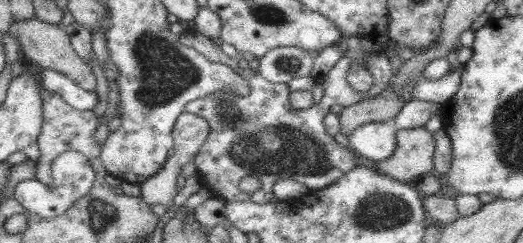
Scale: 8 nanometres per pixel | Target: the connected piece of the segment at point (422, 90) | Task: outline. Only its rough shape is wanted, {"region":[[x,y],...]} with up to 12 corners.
{"region":[[461,68],[417,80],[413,99],[444,104],[458,92]]}

